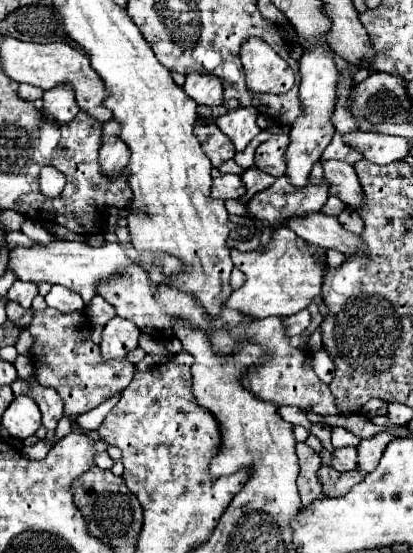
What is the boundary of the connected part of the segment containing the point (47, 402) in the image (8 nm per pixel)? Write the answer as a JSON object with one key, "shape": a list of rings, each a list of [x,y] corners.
{"shape":[[[27,379],[27,383],[29,383],[27,397],[31,397],[39,405],[43,413],[43,427],[49,431],[55,431],[57,421],[63,417],[63,399],[53,387],[43,387],[33,379]]]}

